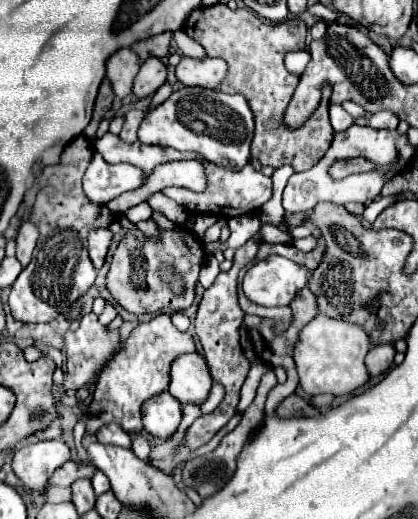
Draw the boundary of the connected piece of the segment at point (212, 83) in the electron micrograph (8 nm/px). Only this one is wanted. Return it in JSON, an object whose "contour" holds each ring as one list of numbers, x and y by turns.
{"contour":[[183,56,181,62,177,64,175,74,183,86,201,86,217,90,227,74,227,62,221,58,207,58,207,56,203,60]]}

